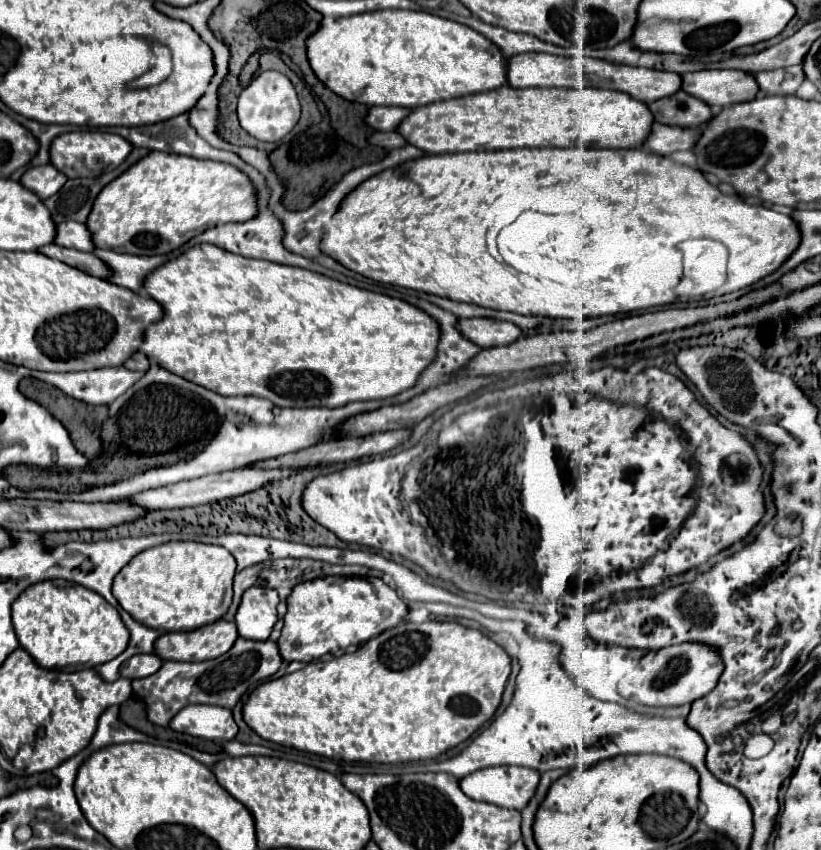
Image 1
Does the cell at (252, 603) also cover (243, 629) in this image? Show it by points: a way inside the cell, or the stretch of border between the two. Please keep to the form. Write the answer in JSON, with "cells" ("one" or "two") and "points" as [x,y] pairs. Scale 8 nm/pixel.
{"cells":"one","points":[[247,614]]}

